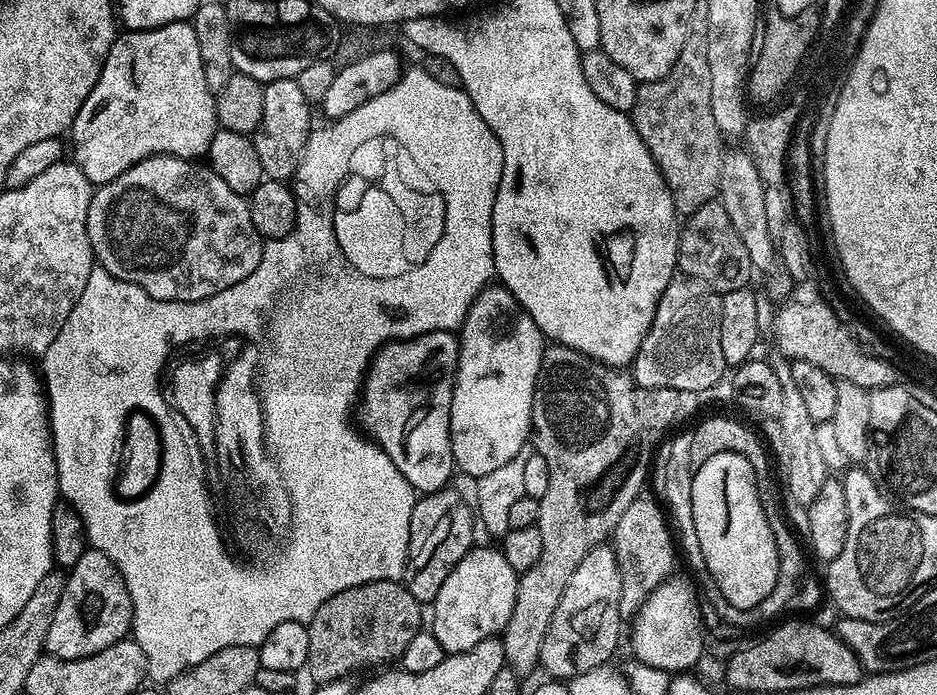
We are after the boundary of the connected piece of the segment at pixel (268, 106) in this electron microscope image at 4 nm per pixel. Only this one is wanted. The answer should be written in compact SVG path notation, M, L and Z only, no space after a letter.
M294 78L270 80L264 84L262 118L254 133L254 143L258 150L258 162L262 162L267 179L288 182L295 177L300 155L314 128L308 111L310 105L306 94L302 94Z

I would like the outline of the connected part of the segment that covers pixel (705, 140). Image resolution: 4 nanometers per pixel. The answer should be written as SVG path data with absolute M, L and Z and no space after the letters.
M697 3L682 54L674 66L662 78L645 80L637 87L630 115L670 190L677 213L698 210L719 193L722 137L710 106L707 3Z

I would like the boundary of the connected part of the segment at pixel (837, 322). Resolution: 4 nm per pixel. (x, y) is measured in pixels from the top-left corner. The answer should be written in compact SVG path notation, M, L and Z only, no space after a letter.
M816 300L814 304L790 304L785 303L785 308L776 316L776 344L780 347L779 355L789 361L801 360L810 362L813 366L819 366L836 379L847 380L855 385L866 389L881 388L897 381L898 376L894 370L895 365L891 361L879 359L869 354L864 348L858 346L853 336L849 334L841 320L834 315L827 304L821 300Z

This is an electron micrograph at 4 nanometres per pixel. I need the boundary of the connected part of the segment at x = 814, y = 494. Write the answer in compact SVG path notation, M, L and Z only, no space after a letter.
M776 358L771 361L774 374L778 374L778 382L782 382L782 414L778 418L780 424L780 468L778 464L778 472L784 475L784 488L792 495L792 500L796 504L802 506L812 505L814 498L818 498L818 490L822 490L822 486L830 479L828 472L828 460L824 457L824 448L820 445L820 436L816 433L818 428L817 421L810 418L810 414L806 411L806 405L802 394L798 394L798 386L794 386L794 374L792 373L791 363L784 358Z

